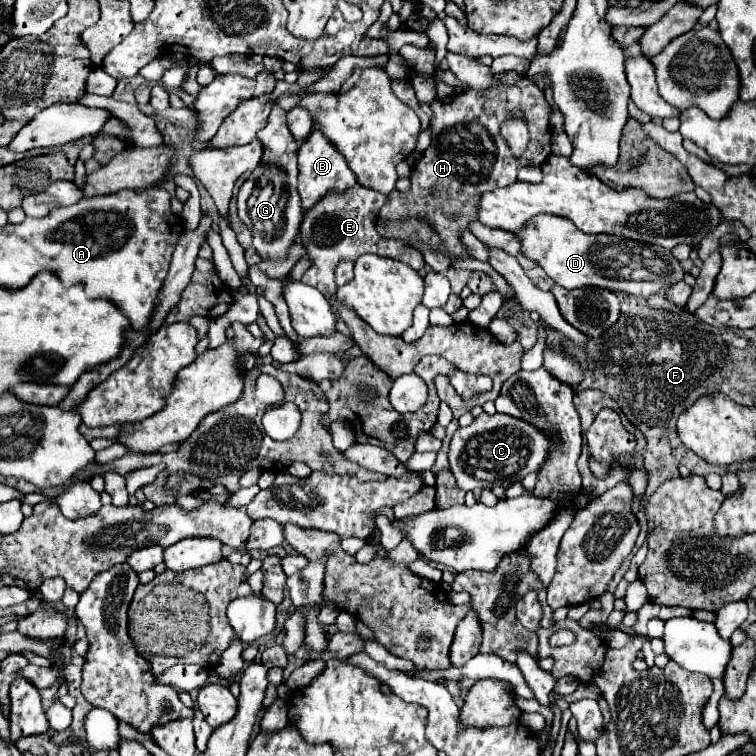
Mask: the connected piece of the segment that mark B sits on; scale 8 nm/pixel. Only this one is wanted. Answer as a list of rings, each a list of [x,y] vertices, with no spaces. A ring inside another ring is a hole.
[[[313,122],[311,134],[301,142],[301,148],[299,148],[299,194],[301,194],[303,212],[309,210],[309,206],[313,206],[313,202],[317,202],[317,198],[325,196],[329,190],[333,188],[345,190],[355,184],[355,174],[349,168],[345,156],[333,146],[329,138],[325,138],[325,134],[319,128],[321,126]]]

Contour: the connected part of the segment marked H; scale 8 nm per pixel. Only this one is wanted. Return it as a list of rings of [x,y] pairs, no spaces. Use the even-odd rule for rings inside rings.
[[[525,78],[525,82],[519,84],[521,86],[513,86],[513,90],[493,90],[493,98],[489,98],[489,110],[481,106],[481,98],[477,98],[473,90],[465,90],[447,98],[437,98],[431,104],[433,142],[411,172],[411,190],[393,190],[389,194],[389,202],[381,208],[379,218],[383,222],[403,222],[405,218],[423,218],[429,222],[429,226],[439,234],[443,244],[439,246],[439,250],[431,250],[423,244],[419,252],[435,272],[441,272],[441,268],[449,266],[451,258],[471,258],[469,250],[461,242],[461,234],[469,230],[469,224],[473,220],[477,220],[481,194],[485,190],[517,182],[517,172],[525,168],[529,161],[533,165],[541,165],[551,156],[549,118],[553,114],[553,108],[547,104],[543,92],[531,80]],[[513,112],[525,114],[525,122],[529,128],[529,144],[521,156],[515,156],[511,152],[509,144],[499,132],[501,124],[511,118]]]

